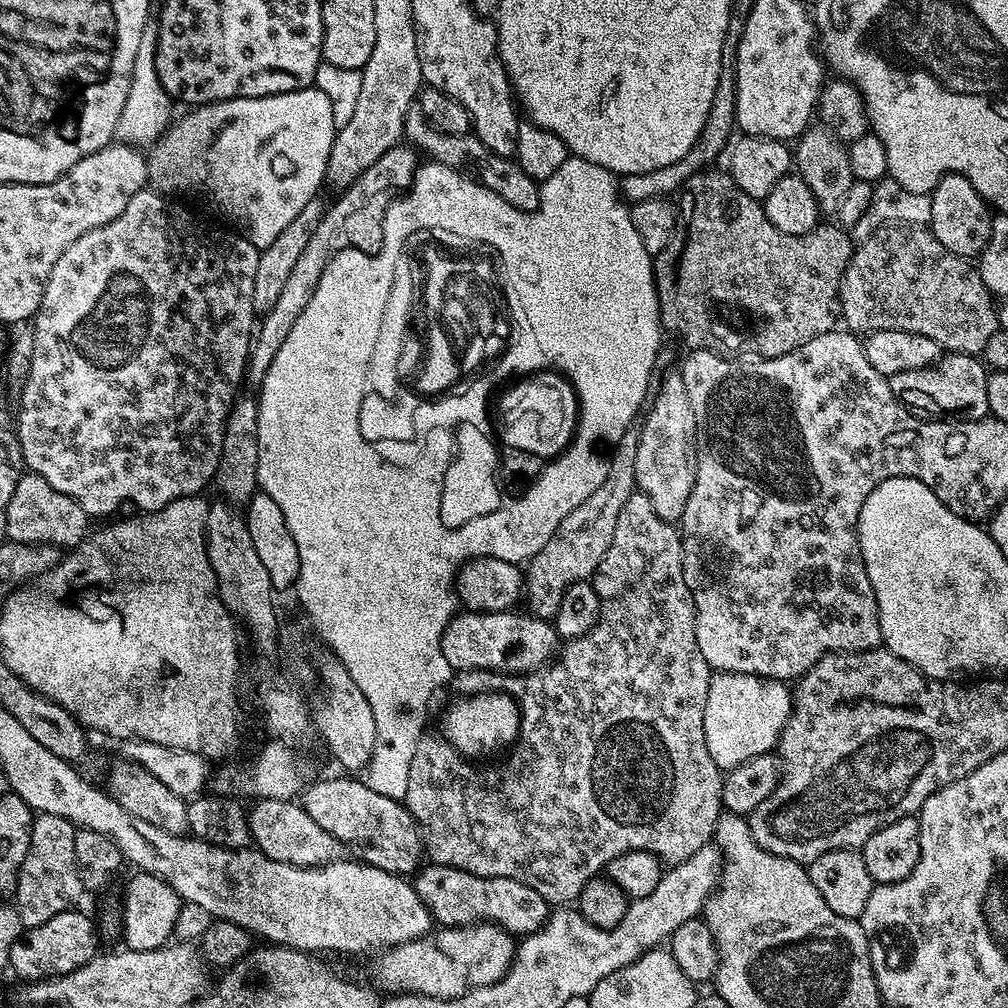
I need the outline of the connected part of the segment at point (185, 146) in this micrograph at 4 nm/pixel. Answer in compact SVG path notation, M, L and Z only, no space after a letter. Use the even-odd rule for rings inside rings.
M313 86L299 88L293 92L280 92L276 96L239 96L233 100L217 100L214 104L202 104L185 112L188 113L181 120L179 117L168 131L155 144L151 145L150 155L147 157L148 184L155 191L169 198L180 198L183 192L189 192L190 195L197 196L202 203L213 204L217 214L222 219L236 224L232 225L235 231L244 235L255 248L263 250L266 246L270 246L270 242L274 242L274 238L278 238L278 234L282 234L282 230L286 230L286 226L290 226L290 222L294 222L294 218L298 218L298 213L305 208L306 202L317 199L319 192L316 191L322 186L325 187L330 146L334 146L334 138L338 129L334 122L334 106L330 106L330 98L326 94L322 94L322 90Z

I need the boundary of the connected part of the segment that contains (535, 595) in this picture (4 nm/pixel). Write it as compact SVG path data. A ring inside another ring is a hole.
M639 427L628 428L623 438L611 449L608 473L602 486L598 486L598 490L594 490L594 494L590 494L582 506L570 510L570 514L562 518L558 530L554 530L550 542L546 542L546 546L542 546L542 550L538 550L538 554L527 561L522 600L528 603L527 611L539 620L551 621L555 618L560 609L562 594L566 594L566 590L579 580L591 581L606 550L610 550L614 526L618 526L618 514L622 506L626 506L630 494L637 491L634 462L638 462L639 441Z

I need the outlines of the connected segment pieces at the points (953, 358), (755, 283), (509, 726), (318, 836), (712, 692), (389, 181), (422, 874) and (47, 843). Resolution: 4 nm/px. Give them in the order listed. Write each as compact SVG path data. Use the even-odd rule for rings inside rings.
M961 352L941 355L936 363L888 377L888 385L905 408L930 420L983 420L989 415L986 382L989 369L976 356Z
M705 170L695 172L693 176L685 182L683 188L678 193L678 203L676 209L676 229L670 238L668 248L655 253L654 267L656 270L656 293L658 294L658 306L660 307L660 323L665 329L677 332L689 345L689 349L712 348L720 346L716 344L728 344L732 340L732 332L736 335L736 344L744 352L753 352L751 355L756 358L767 358L770 356L781 356L782 354L810 342L810 338L821 336L833 331L838 324L838 297L840 294L840 280L844 276L846 266L850 262L854 251L854 241L843 227L835 223L827 224L821 222L814 230L806 234L782 234L778 226L774 226L766 218L764 205L761 201L750 198L746 190L734 182L732 173L727 170L712 172L716 170Z
M492 692L489 696L464 696L461 700L454 701L444 712L442 735L465 758L488 756L491 752L503 753L505 749L516 743L519 734L519 703L513 697L511 700L500 692Z
M257 799L248 812L248 825L252 835L252 844L266 858L274 858L274 862L286 862L299 868L320 868L324 864L333 864L345 855L345 845L336 840L306 810L292 800Z
M716 672L710 682L710 690L706 694L706 710L704 711L706 750L710 750L710 758L714 758L714 762L721 770L736 768L755 756L769 755L779 745L780 735L791 713L792 692L785 681L767 680L764 676L754 674Z
M397 146L391 148L370 170L366 170L348 188L339 193L340 196L325 211L324 217L318 222L318 230L310 237L306 250L298 257L298 263L294 265L294 271L290 279L286 281L286 287L282 289L282 295L272 309L259 321L254 332L252 347L248 350L248 363L246 372L249 377L263 377L264 371L274 362L274 354L278 354L278 346L286 342L286 334L298 322L298 314L306 310L306 302L314 294L314 290L320 287L320 279L326 270L326 266L336 257L336 253L347 248L356 248L365 252L367 256L376 256L384 245L384 219L386 210L392 205L392 201L412 187L412 179L418 169L417 149L412 146Z
M425 863L415 873L414 887L422 906L431 914L437 925L445 928L465 928L471 924L496 924L516 938L538 931L548 920L550 905L538 890L514 882L514 878L494 878L470 874L454 866Z
M42 812L33 819L30 850L26 854L26 862L22 862L14 893L14 907L21 929L37 928L42 926L42 922L50 922L50 918L75 909L76 899L85 895L74 858L76 829L76 825L58 814Z

